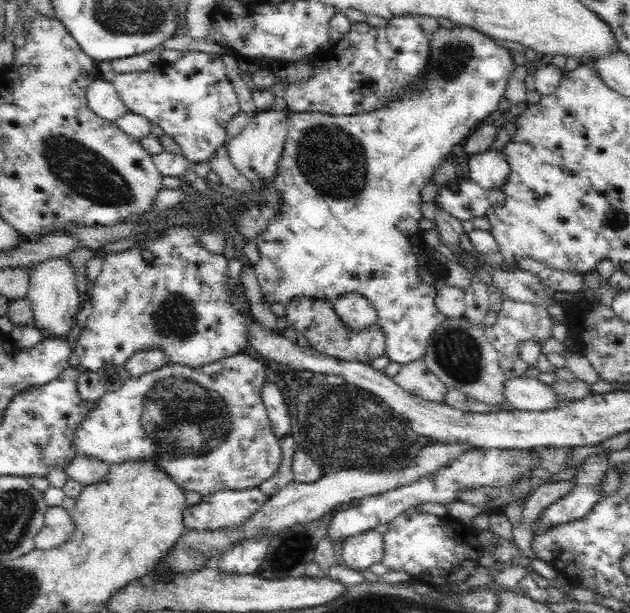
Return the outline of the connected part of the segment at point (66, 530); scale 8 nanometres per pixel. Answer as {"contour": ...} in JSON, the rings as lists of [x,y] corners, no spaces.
{"contour":[[[49,507],[44,514],[41,530],[34,536],[37,549],[50,549],[61,544],[73,530],[70,515],[61,507]]]}

